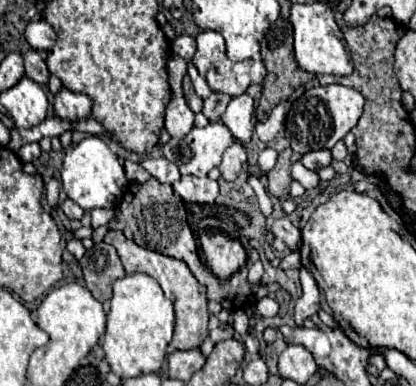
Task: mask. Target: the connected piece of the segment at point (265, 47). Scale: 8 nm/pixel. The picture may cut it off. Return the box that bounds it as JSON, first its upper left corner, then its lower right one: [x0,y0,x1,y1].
[258,19,314,115]

